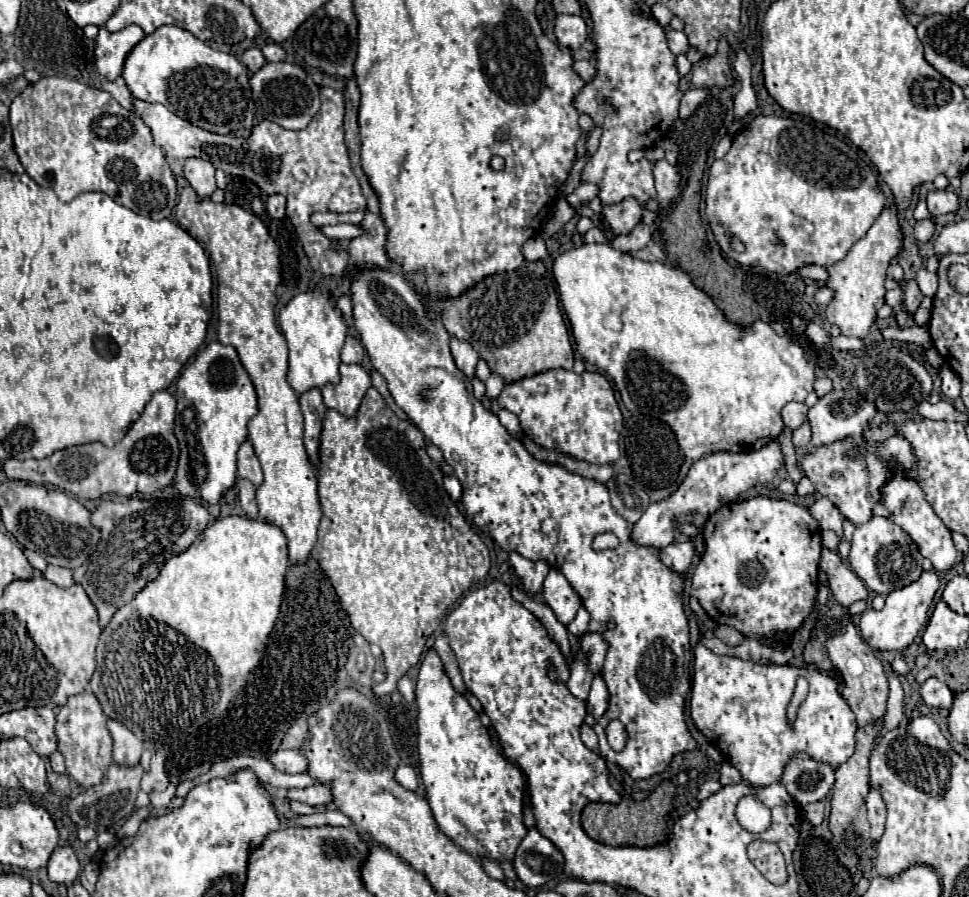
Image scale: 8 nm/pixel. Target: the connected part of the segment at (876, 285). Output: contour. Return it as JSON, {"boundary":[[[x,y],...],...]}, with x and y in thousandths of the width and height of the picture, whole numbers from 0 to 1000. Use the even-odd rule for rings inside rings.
{"boundary":[[[914,231],[910,242],[898,253],[898,258],[879,273],[873,289],[854,298],[857,311],[852,313],[852,320],[863,324],[863,331],[852,344],[852,353],[859,362],[865,362],[869,373],[873,376],[885,376],[892,378],[898,371],[900,360],[904,358],[906,340],[912,333],[912,311],[914,300],[918,291],[929,280],[929,266],[931,266],[931,253],[927,249],[927,235],[925,231]]]}

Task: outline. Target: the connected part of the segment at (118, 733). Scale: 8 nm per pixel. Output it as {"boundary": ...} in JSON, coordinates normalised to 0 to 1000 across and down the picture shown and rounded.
{"boundary":[[[111,802],[111,815],[118,826],[118,839],[116,839],[118,851],[124,855],[142,853],[147,842],[147,826],[134,813],[130,813],[126,806],[118,802]]]}

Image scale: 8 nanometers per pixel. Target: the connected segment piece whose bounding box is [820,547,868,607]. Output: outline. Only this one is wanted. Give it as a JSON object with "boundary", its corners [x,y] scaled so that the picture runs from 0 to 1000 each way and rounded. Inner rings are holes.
{"boundary":[[[852,610],[848,612],[846,634],[852,639],[857,659],[867,674],[877,677],[881,670],[896,668],[896,657],[885,645],[885,641],[881,637],[877,637],[875,630],[871,630],[871,625],[861,614],[857,614]]]}

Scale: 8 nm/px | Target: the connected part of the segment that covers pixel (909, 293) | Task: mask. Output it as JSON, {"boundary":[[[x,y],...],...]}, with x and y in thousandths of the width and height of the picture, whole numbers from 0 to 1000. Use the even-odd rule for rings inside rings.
{"boundary":[[[941,311],[941,313],[937,313],[937,315],[933,318],[933,347],[941,351],[941,349],[947,344],[949,336],[951,336],[951,327],[949,327],[945,313]]]}

